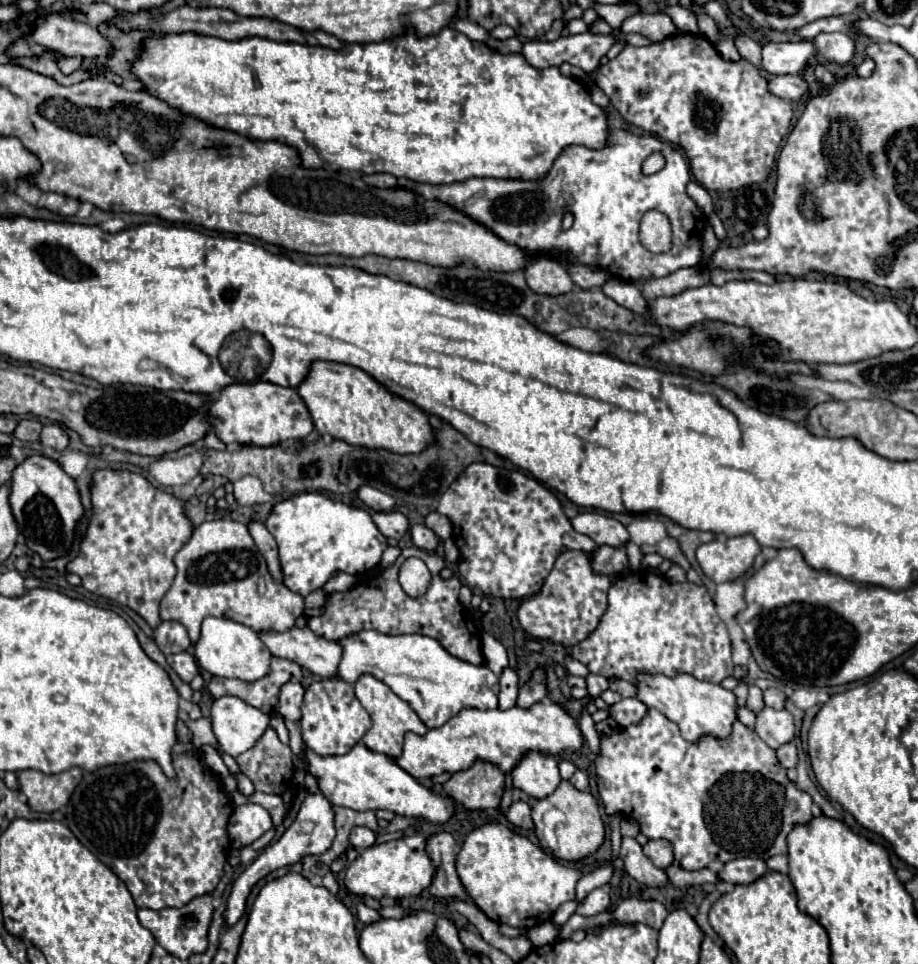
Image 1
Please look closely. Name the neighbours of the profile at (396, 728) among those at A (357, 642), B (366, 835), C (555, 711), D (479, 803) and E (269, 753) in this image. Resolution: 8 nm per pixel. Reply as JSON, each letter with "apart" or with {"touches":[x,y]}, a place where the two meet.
{"A":{"touches":[396,694]},"B":"apart","C":{"touches":[404,739]},"D":"apart","E":"apart"}

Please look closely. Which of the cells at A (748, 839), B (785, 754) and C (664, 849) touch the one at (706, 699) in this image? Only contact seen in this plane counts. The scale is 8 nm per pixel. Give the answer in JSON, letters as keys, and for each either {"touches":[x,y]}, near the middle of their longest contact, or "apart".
{"A":{"touches":[681,732]},"B":"apart","C":"apart"}

